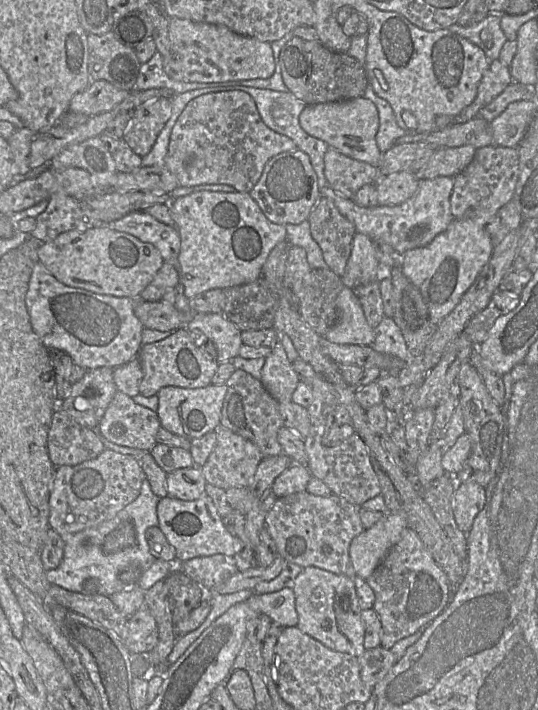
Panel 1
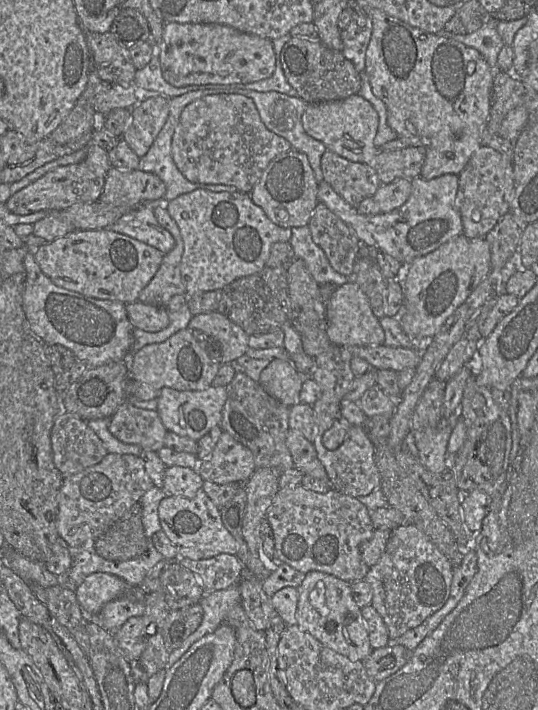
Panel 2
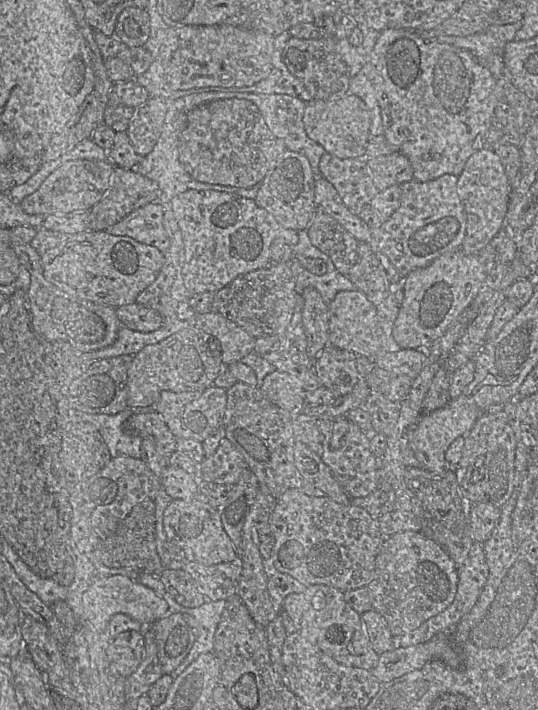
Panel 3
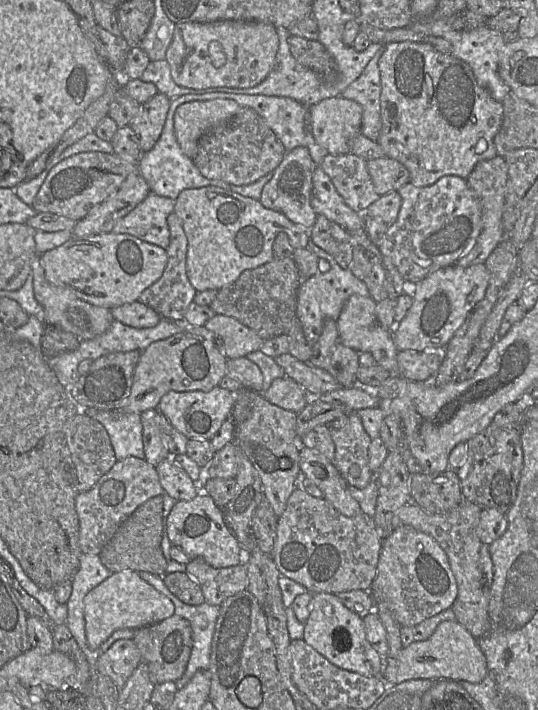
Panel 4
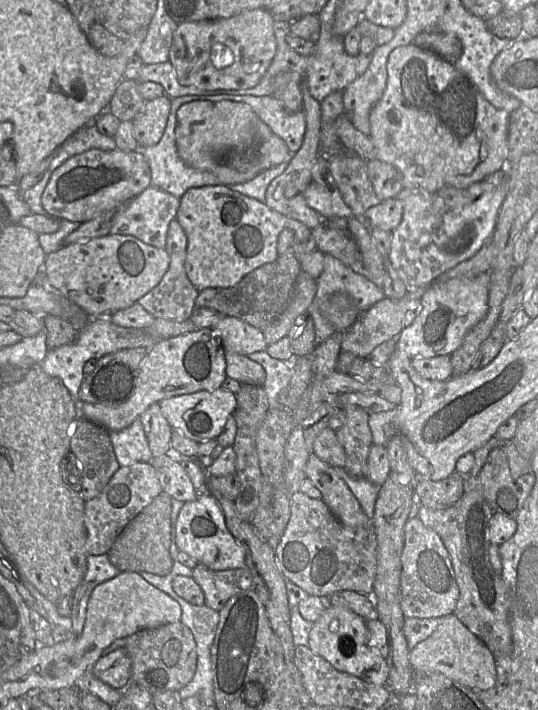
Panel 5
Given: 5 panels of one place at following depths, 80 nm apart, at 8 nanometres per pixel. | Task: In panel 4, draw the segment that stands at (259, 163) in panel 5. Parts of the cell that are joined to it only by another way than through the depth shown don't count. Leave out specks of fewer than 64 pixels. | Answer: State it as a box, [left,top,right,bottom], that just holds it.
[174,99,240,160]

